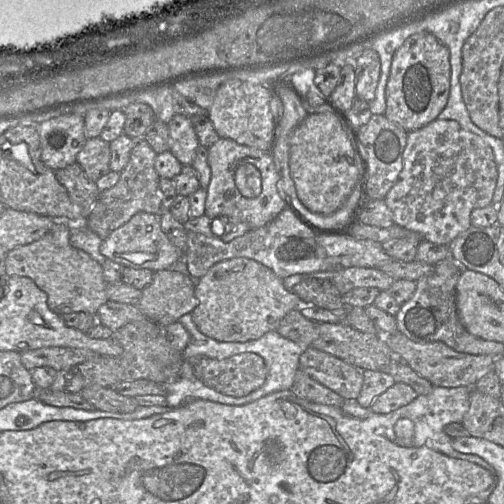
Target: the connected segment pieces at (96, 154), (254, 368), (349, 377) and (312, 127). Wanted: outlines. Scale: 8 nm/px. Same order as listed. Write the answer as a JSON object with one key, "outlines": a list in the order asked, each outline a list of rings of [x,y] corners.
{"outlines":[[[[100,137],[87,139],[78,153],[76,163],[84,170],[86,176],[96,182],[110,172],[110,144]]],[[[251,352],[224,359],[195,356],[187,360],[198,380],[228,396],[246,396],[261,387],[267,377],[263,358]]],[[[312,346],[304,348],[298,369],[348,400],[356,400],[363,385],[363,371]]],[[[324,107],[308,114],[290,139],[290,172],[300,202],[311,212],[330,214],[358,186],[359,166],[350,132]]]]}

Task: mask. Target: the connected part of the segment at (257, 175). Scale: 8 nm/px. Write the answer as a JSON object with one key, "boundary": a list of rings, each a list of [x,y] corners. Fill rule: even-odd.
{"boundary":[[[219,138],[208,148],[208,165],[210,182],[206,188],[205,215],[228,216],[256,229],[269,223],[284,209],[280,175],[264,151]]]}

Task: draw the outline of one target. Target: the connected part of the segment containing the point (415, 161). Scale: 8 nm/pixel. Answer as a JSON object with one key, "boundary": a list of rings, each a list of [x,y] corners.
{"boundary":[[[435,119],[417,130],[407,132],[402,170],[384,201],[394,224],[418,233],[423,240],[448,246],[453,239],[471,227],[470,215],[474,209],[492,203],[496,182],[497,167],[490,146],[454,120]]]}

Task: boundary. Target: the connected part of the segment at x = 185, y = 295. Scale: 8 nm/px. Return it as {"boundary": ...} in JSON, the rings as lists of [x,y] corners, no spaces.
{"boundary":[[[172,268],[155,271],[151,283],[141,292],[138,307],[144,317],[160,325],[178,322],[181,316],[190,314],[198,304],[195,296],[195,283],[196,280],[190,275]]]}

